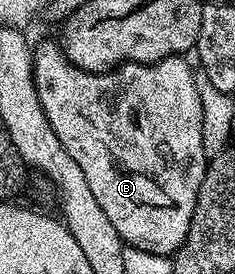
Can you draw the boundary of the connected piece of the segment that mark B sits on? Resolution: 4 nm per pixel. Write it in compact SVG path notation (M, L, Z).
M58 42L43 43L33 51L41 109L45 109L57 141L65 145L65 153L81 165L97 205L105 209L105 217L113 221L113 229L127 247L166 257L175 254L189 233L209 160L201 137L203 110L197 93L197 71L187 61L184 56L170 55L156 63L123 63L112 71L86 71L67 60Z

